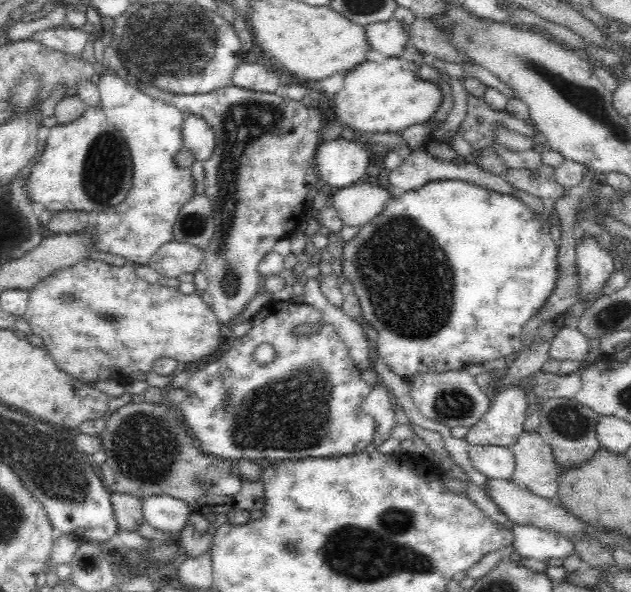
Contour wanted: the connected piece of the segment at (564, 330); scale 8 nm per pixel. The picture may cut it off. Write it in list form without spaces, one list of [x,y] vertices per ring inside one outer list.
[[[569,322],[560,328],[550,344],[548,357],[552,360],[579,362],[589,355],[590,342]]]

